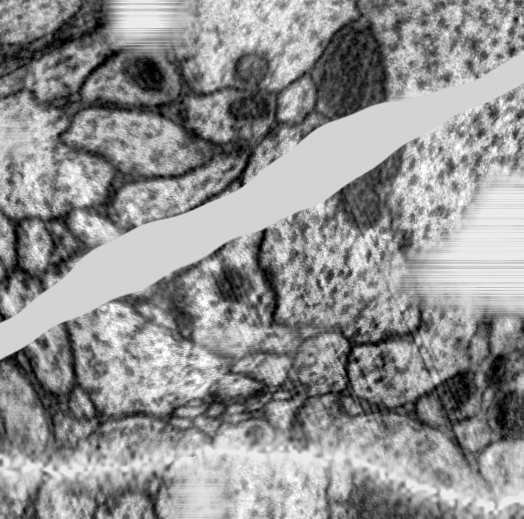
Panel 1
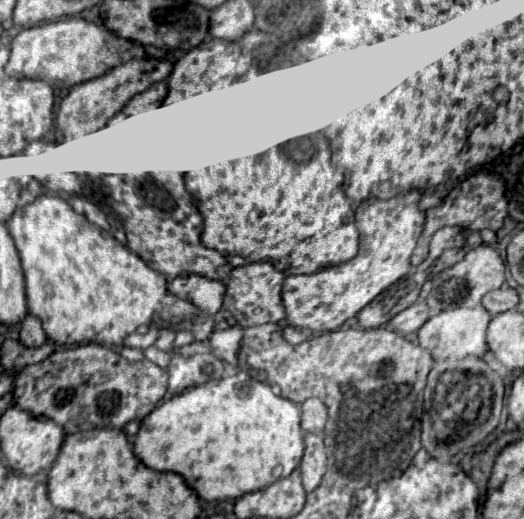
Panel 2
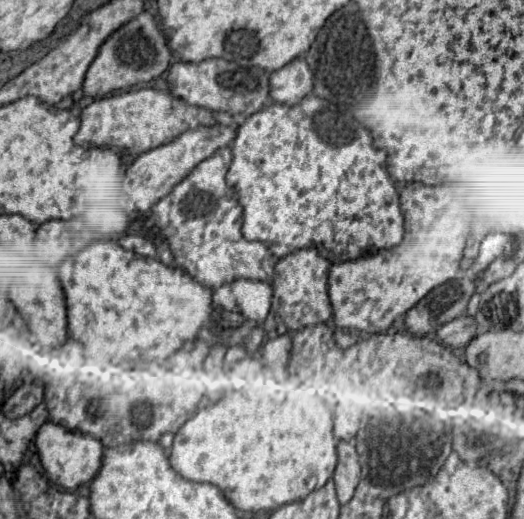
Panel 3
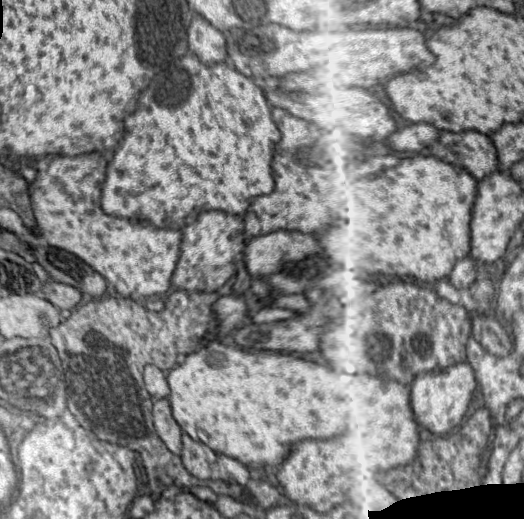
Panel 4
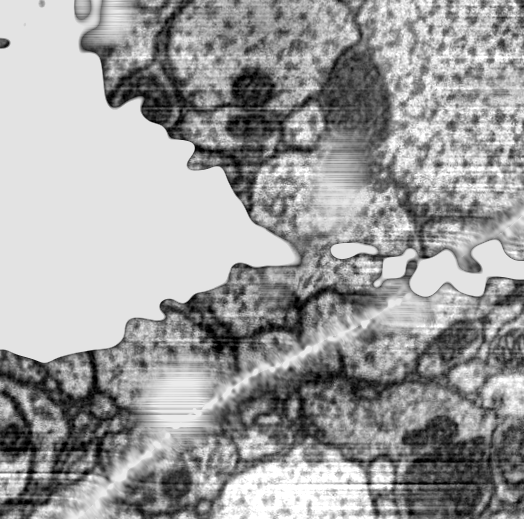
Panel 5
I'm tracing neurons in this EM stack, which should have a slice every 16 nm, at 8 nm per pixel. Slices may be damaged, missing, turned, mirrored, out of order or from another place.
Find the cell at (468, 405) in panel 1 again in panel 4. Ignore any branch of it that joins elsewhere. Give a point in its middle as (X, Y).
(62, 266)

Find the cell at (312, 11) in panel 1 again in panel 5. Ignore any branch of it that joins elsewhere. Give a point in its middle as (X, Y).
(265, 37)

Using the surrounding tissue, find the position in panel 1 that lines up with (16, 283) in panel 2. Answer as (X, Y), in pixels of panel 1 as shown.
(63, 358)

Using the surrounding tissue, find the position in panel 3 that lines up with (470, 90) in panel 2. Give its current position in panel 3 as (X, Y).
(517, 97)

